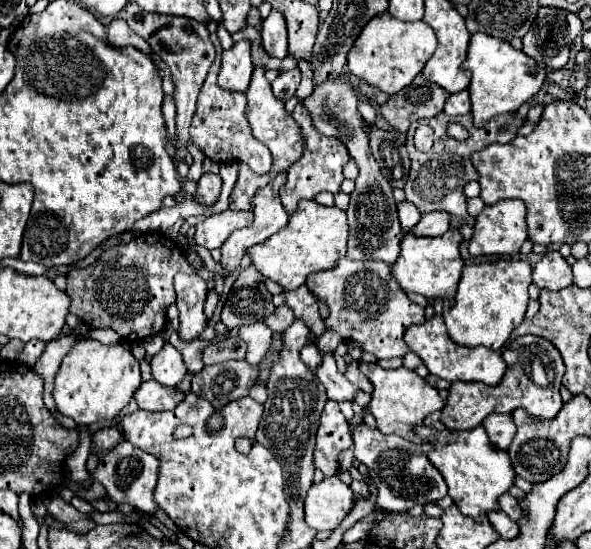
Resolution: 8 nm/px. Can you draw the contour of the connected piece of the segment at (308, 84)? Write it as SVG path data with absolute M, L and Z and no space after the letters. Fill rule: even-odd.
M299 62L299 70L301 70L301 82L295 94L297 94L299 100L303 100L313 92L315 84L313 84L313 70L311 70L311 66L307 62Z

